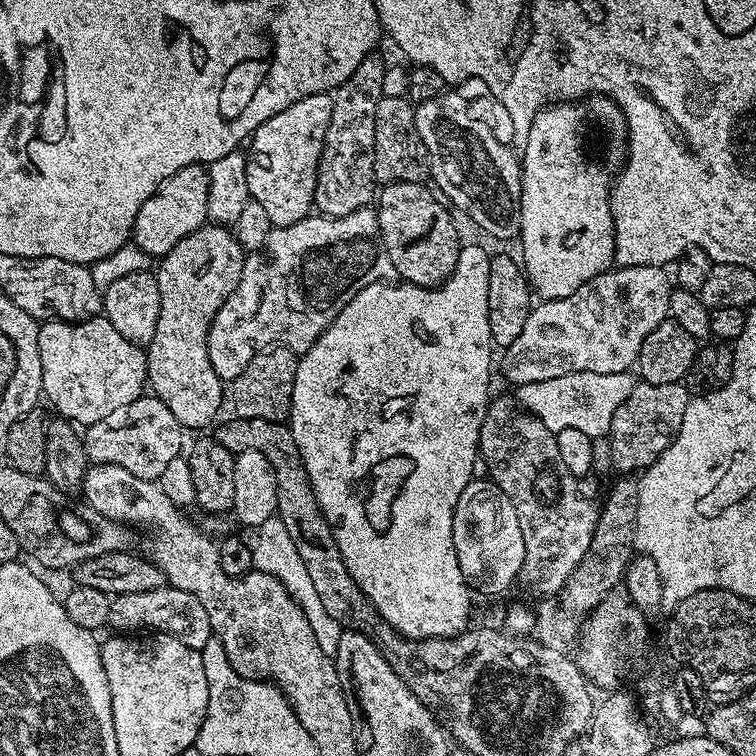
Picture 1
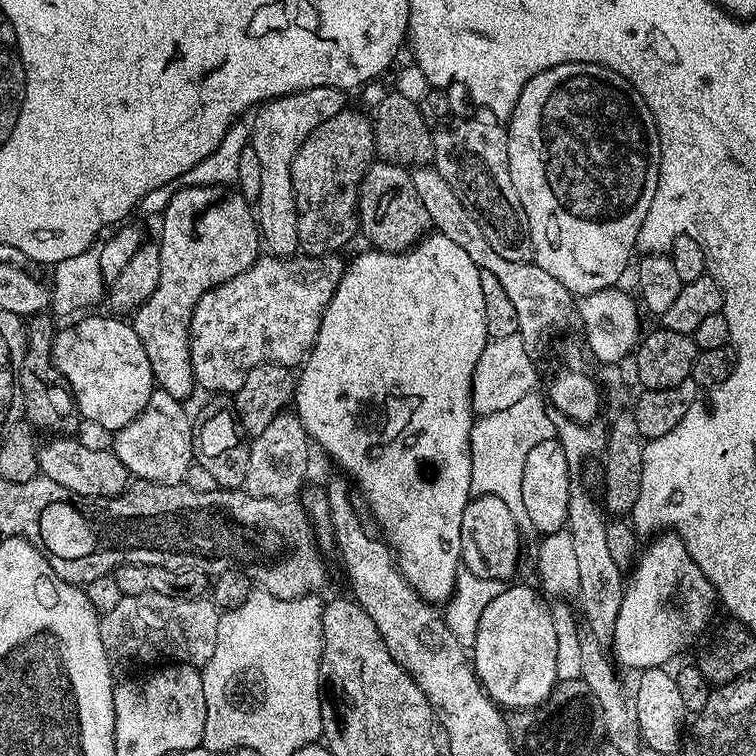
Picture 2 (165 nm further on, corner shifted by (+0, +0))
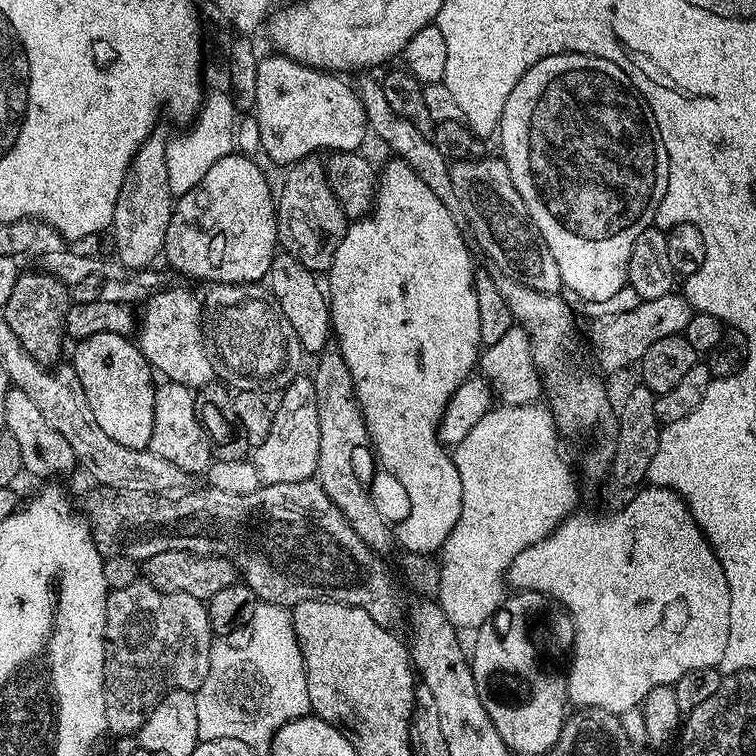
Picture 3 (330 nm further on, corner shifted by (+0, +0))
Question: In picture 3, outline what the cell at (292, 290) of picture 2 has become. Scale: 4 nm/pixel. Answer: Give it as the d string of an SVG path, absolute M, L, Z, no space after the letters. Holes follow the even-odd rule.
M168 288L156 290L151 293L152 296L148 300L148 305L144 308L144 316L138 320L138 343L141 354L148 359L148 365L157 373L164 375L165 381L173 380L182 386L199 390L207 384L213 383L212 376L212 358L213 353L210 351L209 345L204 345L204 336L206 340L206 317L204 314L204 305L201 297L196 296L190 289L186 288Z

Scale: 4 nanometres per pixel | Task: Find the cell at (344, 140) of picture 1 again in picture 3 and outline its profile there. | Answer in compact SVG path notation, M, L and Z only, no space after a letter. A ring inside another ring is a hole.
M315 155L305 156L303 160L299 160L297 164L291 165L285 171L288 173L284 176L284 189L281 192L279 189L278 195L275 197L276 226L283 247L290 250L292 255L298 258L298 262L302 262L302 266L306 266L306 270L324 274L332 265L332 259L346 234L350 218L342 210L334 190L328 185L328 170L325 161L316 159L320 158Z

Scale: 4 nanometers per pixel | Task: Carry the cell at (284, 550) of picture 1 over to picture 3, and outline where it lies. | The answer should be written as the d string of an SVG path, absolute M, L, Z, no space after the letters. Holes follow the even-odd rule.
M260 602L254 610L254 618L250 618L246 626L225 636L216 636L210 650L210 670L206 674L206 682L202 682L195 693L201 740L238 738L238 742L246 742L246 746L258 754L267 753L277 730L312 712L304 659L292 625L291 611L283 604Z

